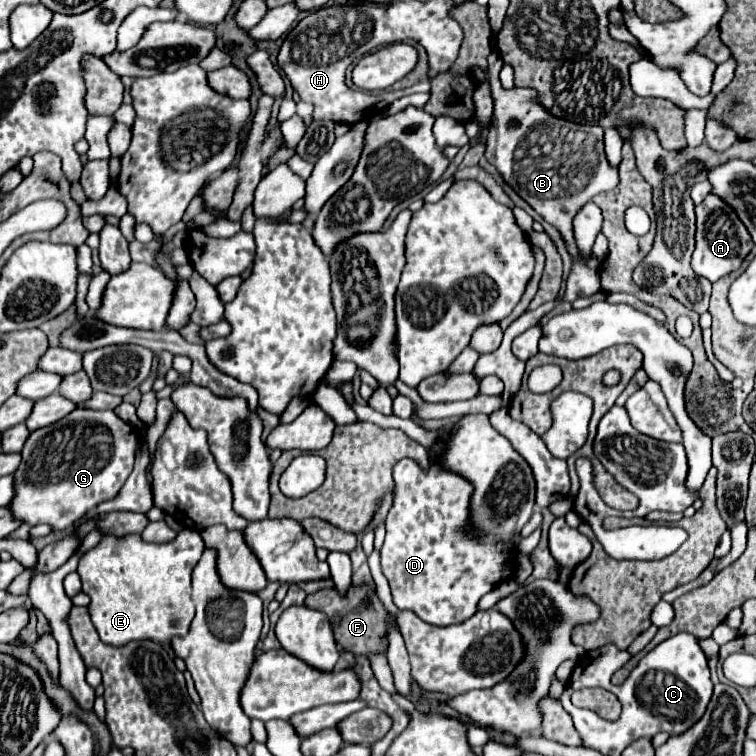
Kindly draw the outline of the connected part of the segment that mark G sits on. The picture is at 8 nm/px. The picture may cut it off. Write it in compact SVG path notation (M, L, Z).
M75 409L61 421L33 431L21 449L21 467L13 475L15 495L7 505L13 519L27 525L47 523L53 527L53 531L67 529L87 511L95 509L101 501L109 501L119 493L133 471L137 441L139 435L133 431L133 427L121 421L113 411L93 409Z

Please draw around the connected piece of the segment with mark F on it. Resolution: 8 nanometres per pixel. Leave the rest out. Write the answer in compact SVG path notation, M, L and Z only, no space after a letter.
M351 587L349 593L345 597L341 597L337 591L317 591L313 595L307 595L305 605L309 609L321 611L329 617L331 625L333 625L333 633L335 633L335 641L355 653L355 655L369 655L373 651L385 651L387 649L387 627L385 627L385 619L387 613L379 601L379 597L375 593L369 591L369 587Z

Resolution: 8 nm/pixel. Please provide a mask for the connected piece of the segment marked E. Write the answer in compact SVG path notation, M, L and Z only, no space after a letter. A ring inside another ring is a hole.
M183 529L169 543L145 543L139 535L127 535L123 539L103 537L97 547L89 549L79 561L79 577L83 591L91 597L89 615L103 643L123 647L131 641L155 641L159 645L171 645L173 637L181 637L189 631L195 615L191 603L191 571L203 555L203 539L195 529Z

